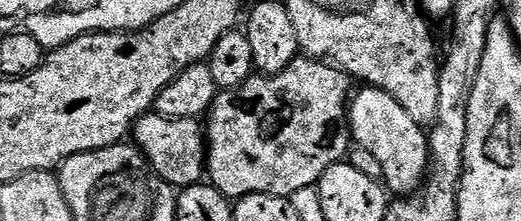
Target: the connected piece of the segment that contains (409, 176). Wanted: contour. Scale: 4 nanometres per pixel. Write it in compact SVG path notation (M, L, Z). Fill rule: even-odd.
M369 86L355 91L348 105L350 134L357 147L369 150L380 166L384 166L382 180L395 197L406 198L417 193L424 183L430 166L430 141L425 127L412 122L408 110L381 88Z

